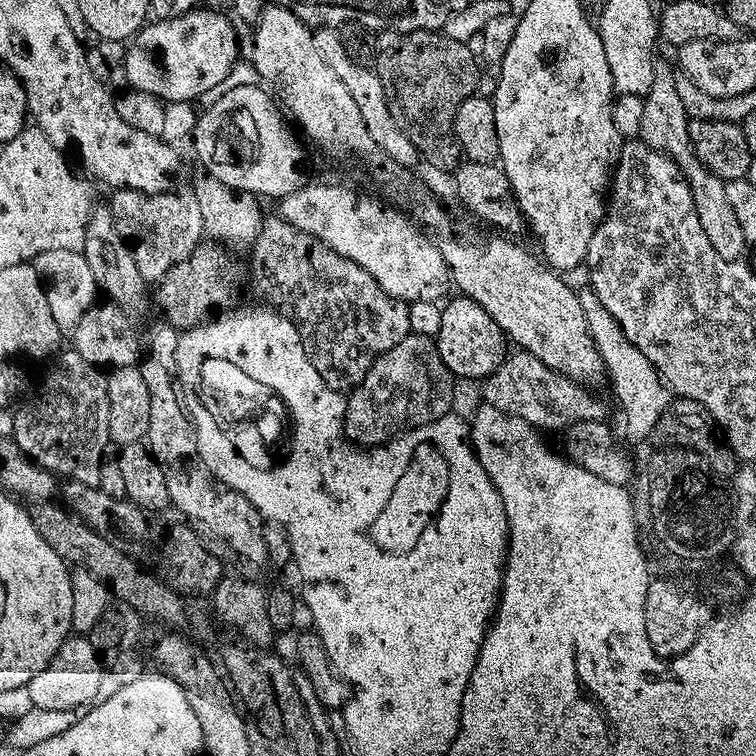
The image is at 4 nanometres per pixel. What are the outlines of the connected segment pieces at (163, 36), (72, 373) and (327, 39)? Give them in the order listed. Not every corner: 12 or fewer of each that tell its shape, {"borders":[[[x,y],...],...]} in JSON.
{"borders":[[[203,6],[136,33],[137,91],[199,101],[238,62],[235,26]],[[61,351],[15,409],[33,463],[96,484],[111,443],[108,377]],[[333,29],[315,33],[330,70],[354,98],[370,138],[412,170],[416,154],[388,115],[388,90],[348,57]]]}

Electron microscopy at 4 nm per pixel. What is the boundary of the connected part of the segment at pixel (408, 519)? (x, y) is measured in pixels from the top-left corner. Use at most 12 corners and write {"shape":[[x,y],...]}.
{"shape":[[419,444],[370,539],[410,552],[448,493],[448,463]]}

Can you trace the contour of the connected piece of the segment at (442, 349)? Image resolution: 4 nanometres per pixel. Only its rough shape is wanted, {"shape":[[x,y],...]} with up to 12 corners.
{"shape":[[463,294],[440,310],[434,338],[461,381],[480,382],[509,355],[510,341]]}

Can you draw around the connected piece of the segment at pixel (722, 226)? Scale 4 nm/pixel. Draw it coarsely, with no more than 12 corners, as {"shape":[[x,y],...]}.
{"shape":[[657,63],[639,139],[669,156],[718,258],[746,252],[724,181],[698,162],[674,68]]}

